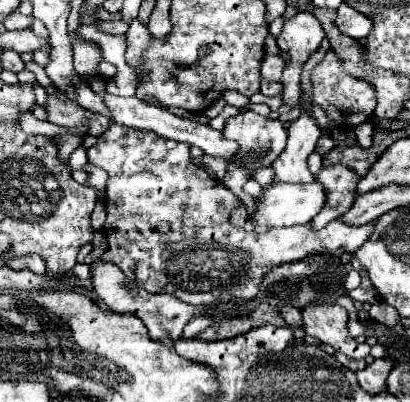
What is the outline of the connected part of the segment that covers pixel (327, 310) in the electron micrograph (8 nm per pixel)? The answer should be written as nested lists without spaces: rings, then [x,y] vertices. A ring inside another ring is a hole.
[[[332,304],[306,306],[302,310],[302,320],[308,336],[314,336],[336,352],[344,352],[348,358],[366,358],[370,354],[368,344],[360,344],[348,334],[346,308]]]

